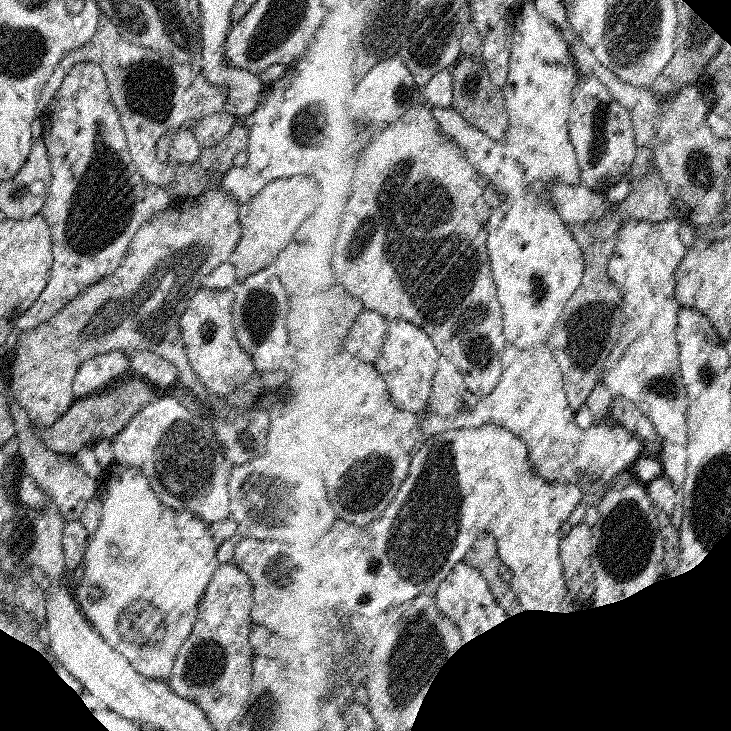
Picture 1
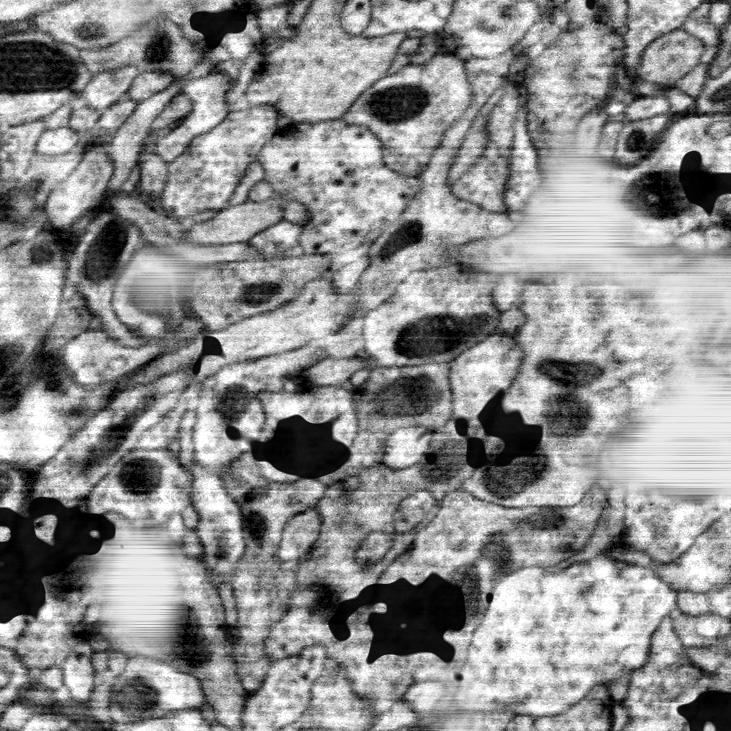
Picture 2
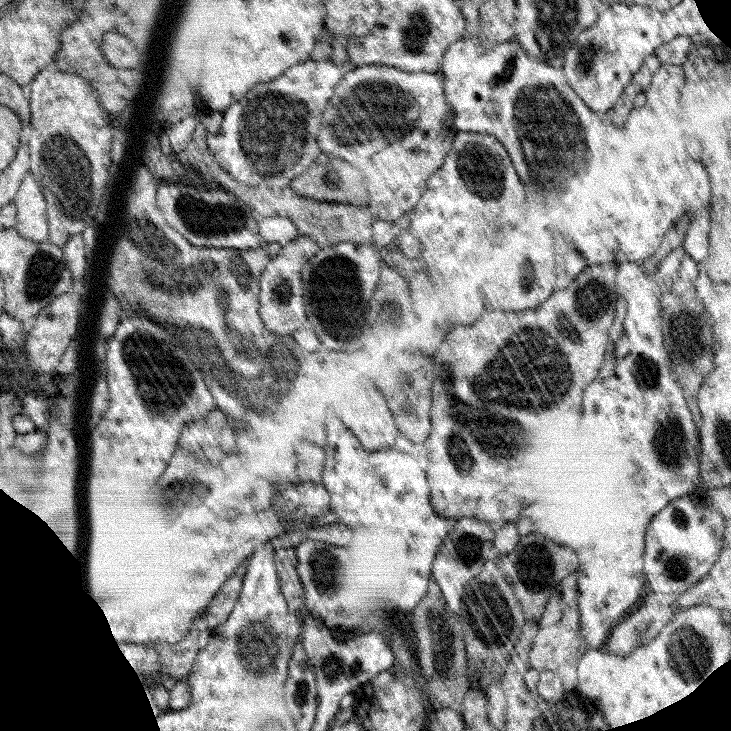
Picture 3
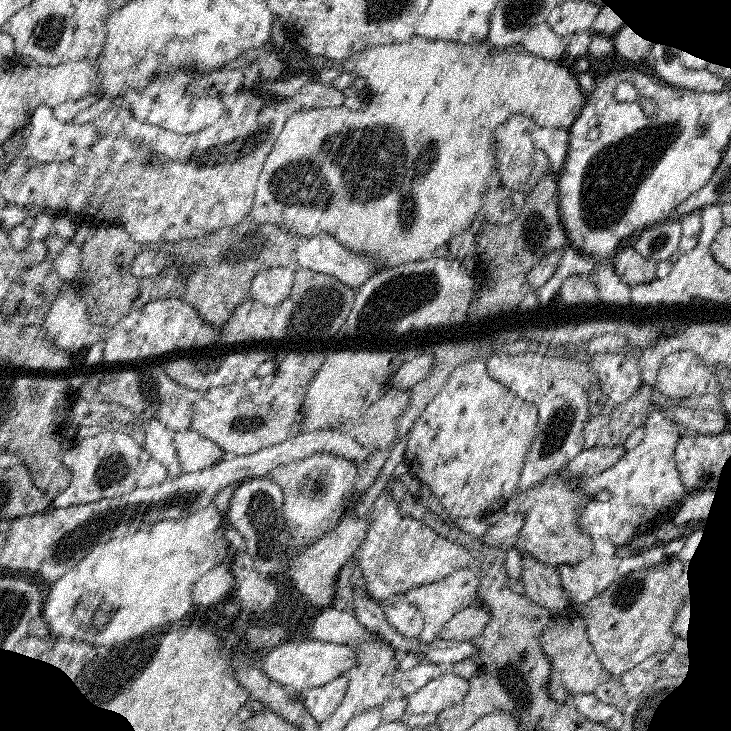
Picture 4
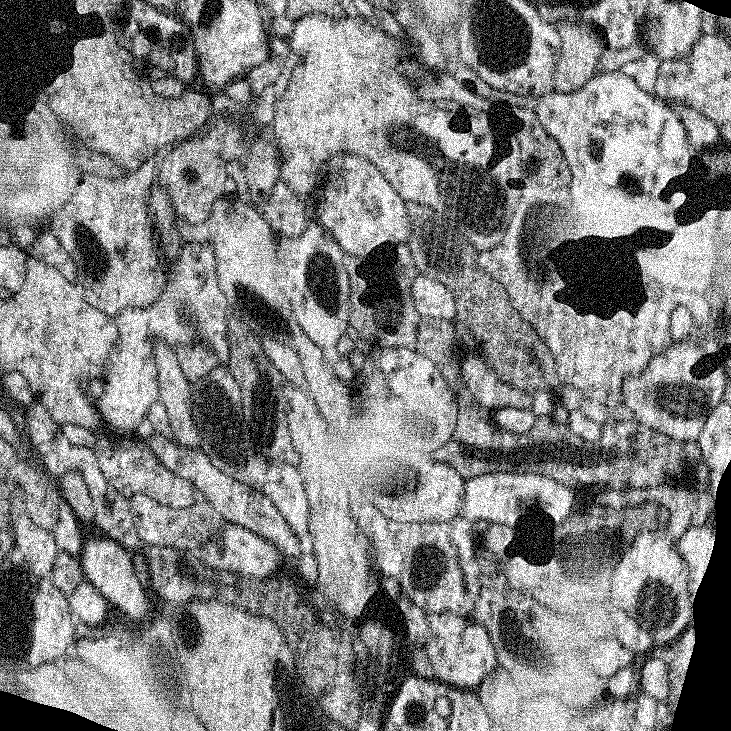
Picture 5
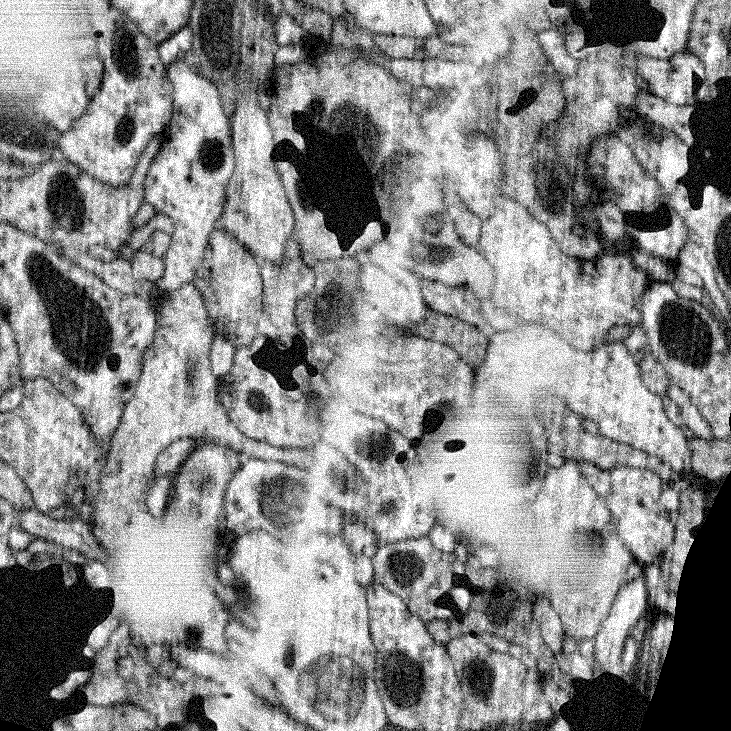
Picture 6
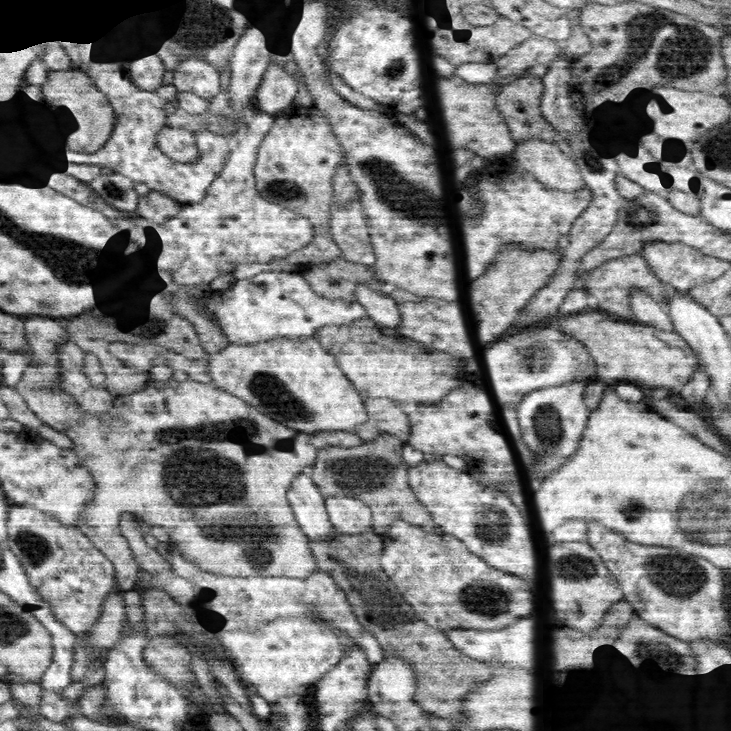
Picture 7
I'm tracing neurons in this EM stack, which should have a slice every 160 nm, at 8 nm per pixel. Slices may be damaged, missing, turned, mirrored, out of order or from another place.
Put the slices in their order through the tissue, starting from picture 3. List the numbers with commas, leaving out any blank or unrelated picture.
3, 1, 6, 7, 4, 2, 5

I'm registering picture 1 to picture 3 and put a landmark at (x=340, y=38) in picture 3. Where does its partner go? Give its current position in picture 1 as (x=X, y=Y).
(x=224, y=570)

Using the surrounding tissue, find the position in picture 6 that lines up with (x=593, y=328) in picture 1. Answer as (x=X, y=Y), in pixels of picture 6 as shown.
(x=546, y=178)

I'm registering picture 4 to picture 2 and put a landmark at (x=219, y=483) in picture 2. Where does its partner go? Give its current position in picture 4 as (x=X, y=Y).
(x=145, y=395)

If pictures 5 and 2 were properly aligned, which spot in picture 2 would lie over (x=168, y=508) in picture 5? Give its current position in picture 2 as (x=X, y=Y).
(x=170, y=209)

